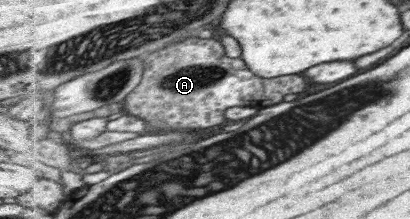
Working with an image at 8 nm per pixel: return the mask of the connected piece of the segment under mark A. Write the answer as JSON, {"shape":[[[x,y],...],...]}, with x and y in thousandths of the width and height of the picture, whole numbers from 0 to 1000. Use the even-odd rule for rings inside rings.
{"shape":[[[529,164],[510,178],[466,169],[446,196],[427,196],[422,215],[373,242],[344,384],[300,461],[300,479],[305,516],[346,543],[376,603],[441,580],[510,589],[549,562],[549,507],[559,489],[641,489],[632,461],[661,452],[685,470],[695,434],[739,425],[749,397],[754,370],[734,342],[680,361],[627,352],[593,269],[563,269],[551,247],[539,174]]]}

